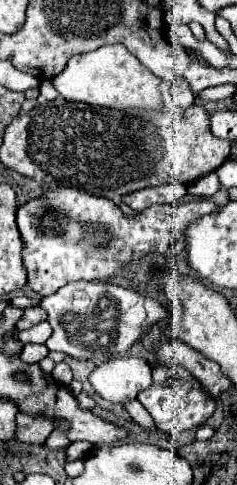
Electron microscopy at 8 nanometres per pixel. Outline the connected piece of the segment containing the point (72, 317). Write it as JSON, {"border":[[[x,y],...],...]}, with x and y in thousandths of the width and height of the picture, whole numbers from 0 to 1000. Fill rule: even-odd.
{"border":[[[300,579],[224,608],[181,612],[165,633],[198,641],[198,662],[224,674],[224,691],[190,707],[207,724],[266,724],[359,744],[409,740],[418,748],[527,732],[637,670],[722,654],[713,633],[671,621],[443,579]]]}

